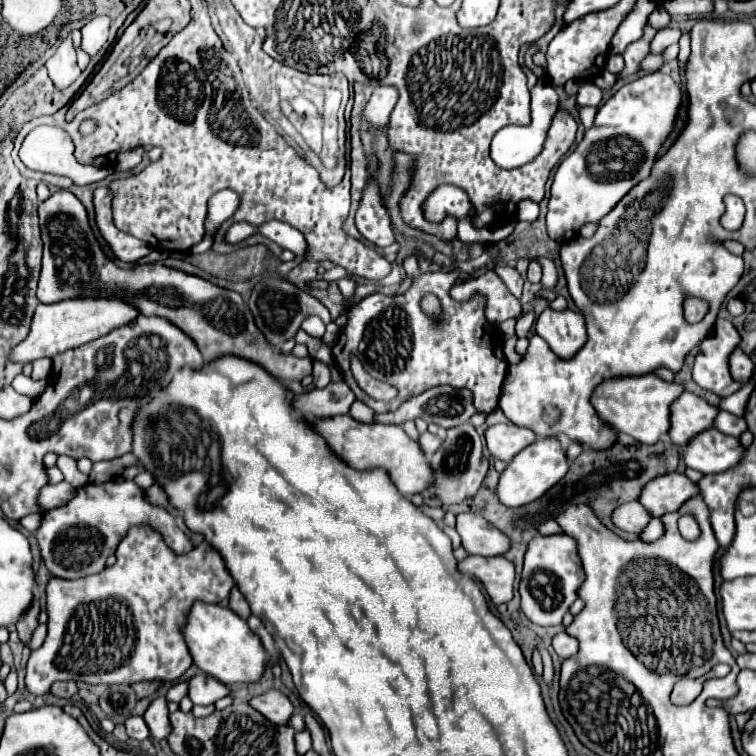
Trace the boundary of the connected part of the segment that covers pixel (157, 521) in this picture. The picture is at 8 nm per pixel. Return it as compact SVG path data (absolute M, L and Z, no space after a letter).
M124 478L80 486L68 504L48 510L42 516L42 524L36 530L36 540L50 574L74 580L98 574L104 568L106 558L116 552L118 542L134 524L154 526L166 538L166 544L178 554L194 550L194 544L190 542L188 534L178 526L178 520L162 506L150 504L146 492L132 480Z

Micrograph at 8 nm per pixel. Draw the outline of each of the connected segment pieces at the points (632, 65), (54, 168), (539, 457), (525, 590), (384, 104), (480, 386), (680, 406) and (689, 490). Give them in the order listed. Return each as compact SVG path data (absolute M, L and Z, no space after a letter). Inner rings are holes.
M646 22L646 26L644 26L644 36L642 36L638 42L632 42L632 44L624 50L622 58L624 58L624 62L626 62L626 68L624 68L624 72L620 74L622 78L632 76L634 72L638 72L640 62L642 62L642 60L646 58L646 54L650 52L650 42L652 42L654 34L656 34L656 30Z
M38 126L34 128L22 148L20 148L20 158L22 162L30 168L30 170L38 170L38 172L50 172L50 174L62 174L72 178L74 184L78 186L86 186L86 184L96 184L100 180L104 180L112 170L110 168L98 168L98 166L82 166L76 162L74 158L74 144L70 140L70 136L56 126Z
M536 438L534 444L526 446L522 452L518 452L518 456L512 462L508 462L496 486L498 498L504 506L510 506L510 508L524 506L526 502L534 502L534 498L540 498L546 490L550 490L550 486L562 480L568 468L570 468L570 462L556 438Z
M568 534L538 536L534 538L534 542L530 542L524 558L524 570L520 580L522 612L530 622L538 626L562 624L564 614L578 598L578 588L582 586L582 582L584 582L584 570L574 540Z
M378 86L372 92L370 100L366 102L366 106L362 110L362 118L372 128L386 128L396 100L398 100L398 92L392 86Z
M415 256L406 258L403 268L412 278L412 286L404 294L370 294L362 302L348 308L348 322L344 328L344 334L348 334L348 350L356 354L372 378L398 388L396 400L390 400L386 410L396 410L402 402L422 394L428 388L448 384L452 388L468 388L474 396L478 412L494 412L498 406L502 382L508 372L508 362L502 354L504 338L498 336L496 328L486 322L486 298L481 294L466 302L450 298L448 290L460 275L458 269L448 274L422 272ZM426 292L436 294L444 306L440 326L420 310L420 298Z
M682 392L670 404L670 430L668 436L676 446L686 446L694 434L712 426L714 416L718 414L716 406L710 406L706 400L692 392Z
M680 472L664 474L660 478L652 478L640 492L638 502L652 514L662 516L666 512L674 512L686 502L686 498L692 498L698 494L698 486L688 480Z

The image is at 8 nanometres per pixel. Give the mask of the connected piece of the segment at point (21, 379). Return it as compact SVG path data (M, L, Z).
M18 374L14 380L12 380L12 388L20 394L26 394L30 398L38 398L38 394L42 394L42 390L46 388L46 380L40 380L40 382L34 382L30 376L24 376L24 374Z

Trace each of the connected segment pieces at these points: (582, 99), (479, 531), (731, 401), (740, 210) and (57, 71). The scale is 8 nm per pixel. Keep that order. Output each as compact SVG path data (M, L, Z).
M586 82L576 96L576 103L579 107L593 106L598 107L602 100L602 90L594 82Z
M468 512L456 516L456 532L462 538L462 548L468 554L478 556L502 556L510 546L510 540L500 530L494 530L480 514Z
M746 386L738 394L732 394L728 398L722 398L720 404L718 404L718 408L720 410L728 410L734 416L742 416L744 414L744 408L746 408L746 402L750 398L750 392L752 392L752 386Z
M726 196L724 198L724 204L726 204L726 212L722 214L720 218L720 224L726 228L726 230L736 230L742 226L742 220L744 220L744 202L736 196Z
M72 38L58 42L56 54L46 62L46 70L58 90L64 90L74 84L74 80L80 76L80 68L76 64L76 52L72 48Z

